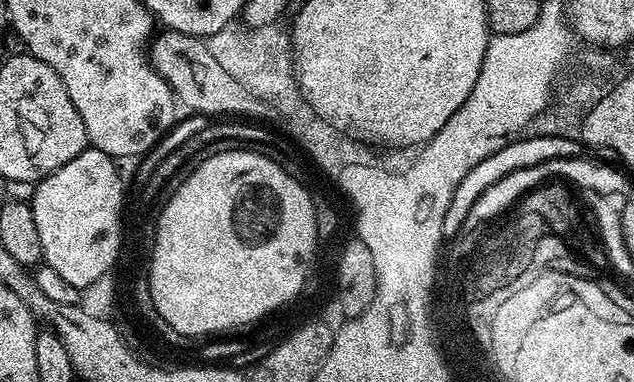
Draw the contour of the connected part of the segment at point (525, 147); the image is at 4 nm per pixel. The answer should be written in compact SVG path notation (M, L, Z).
M530 134L526 137L517 137L510 141L505 147L499 149L499 153L491 153L491 157L486 157L459 181L455 189L455 194L451 197L451 205L447 205L447 213L443 216L443 236L452 237L459 233L461 226L465 222L471 207L475 201L483 196L483 191L494 185L500 178L507 177L508 174L515 173L516 170L525 170L528 167L539 165L541 162L551 161L553 158L571 158L575 155L579 147L577 139L560 139L553 136L539 136Z

